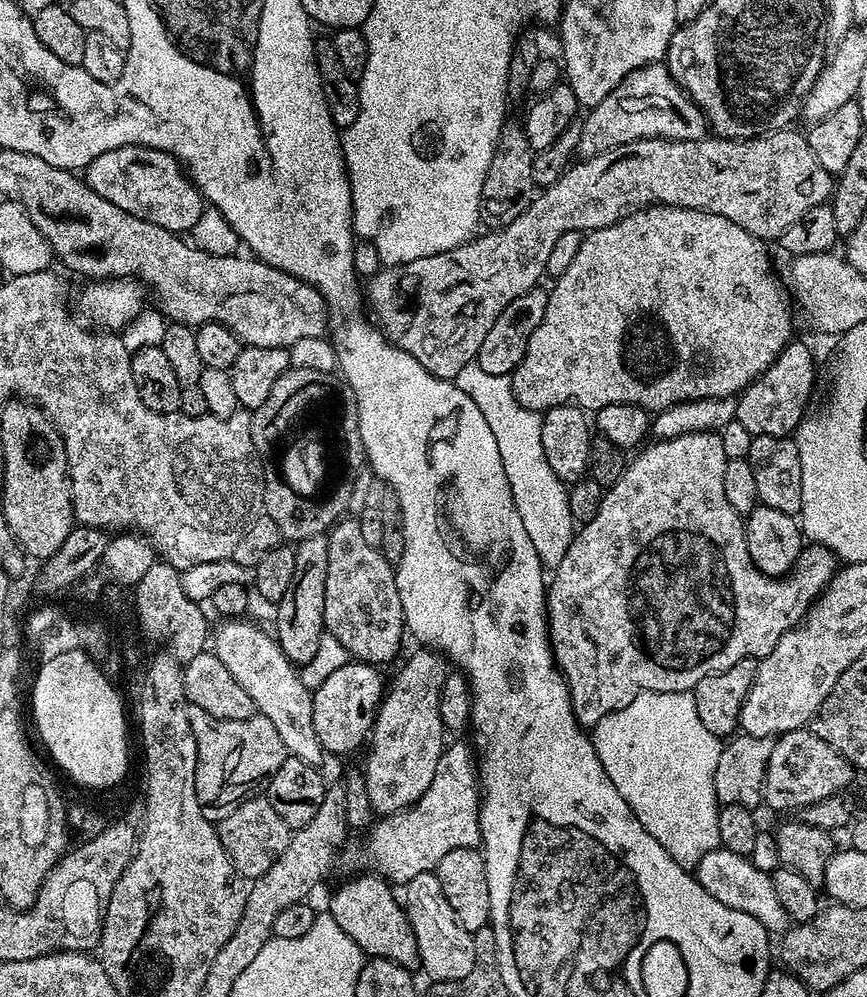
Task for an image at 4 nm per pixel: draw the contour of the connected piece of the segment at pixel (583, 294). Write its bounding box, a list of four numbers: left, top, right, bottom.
[511,204,794,414]

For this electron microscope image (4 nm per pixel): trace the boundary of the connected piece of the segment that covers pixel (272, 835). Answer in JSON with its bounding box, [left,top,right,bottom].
[218,795,290,878]

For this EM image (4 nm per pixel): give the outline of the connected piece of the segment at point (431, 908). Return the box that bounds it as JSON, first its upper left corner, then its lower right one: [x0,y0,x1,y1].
[406,871,478,981]

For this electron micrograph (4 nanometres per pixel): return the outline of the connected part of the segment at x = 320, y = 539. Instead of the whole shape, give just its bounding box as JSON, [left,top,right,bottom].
[274,534,330,666]

